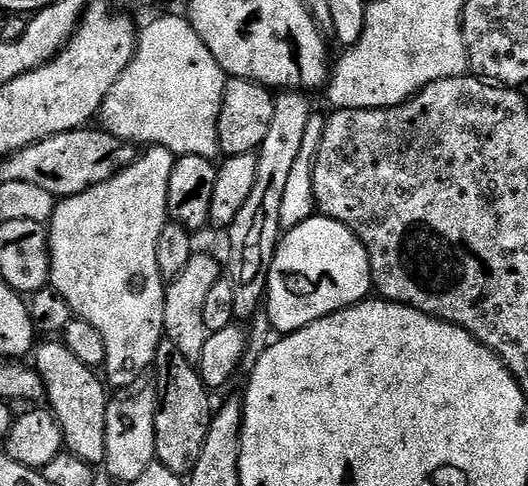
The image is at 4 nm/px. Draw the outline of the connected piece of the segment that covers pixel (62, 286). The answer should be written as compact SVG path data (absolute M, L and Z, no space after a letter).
M147 146L134 164L116 177L61 200L48 224L49 286L68 301L77 318L88 321L88 325L96 325L104 340L104 379L111 388L133 388L139 382L137 379L153 368L158 346L166 333L164 301L167 284L160 273L160 265L156 265L156 241L160 241L160 229L164 229L168 221L168 181L172 177L175 158L168 149Z

